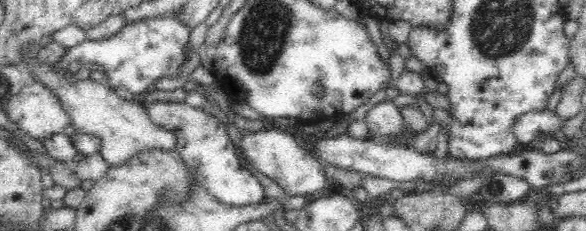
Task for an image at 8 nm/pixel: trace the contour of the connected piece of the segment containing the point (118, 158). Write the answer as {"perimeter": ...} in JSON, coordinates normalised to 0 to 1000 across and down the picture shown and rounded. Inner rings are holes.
{"perimeter":[[[63,268],[56,333],[58,351],[68,351],[72,368],[92,394],[108,472],[118,494],[131,576],[164,589],[171,602],[167,667],[181,697],[184,727],[212,710],[249,645],[288,654],[299,641],[297,576],[266,545],[242,450],[201,420],[193,390],[179,381],[169,355],[150,338],[126,346],[119,307],[102,299],[89,307],[85,273],[70,277],[68,268]]]}

